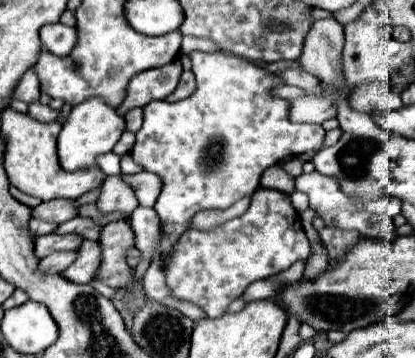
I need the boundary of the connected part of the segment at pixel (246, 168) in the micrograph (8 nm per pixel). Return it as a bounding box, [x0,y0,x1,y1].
[130,52,326,268]

